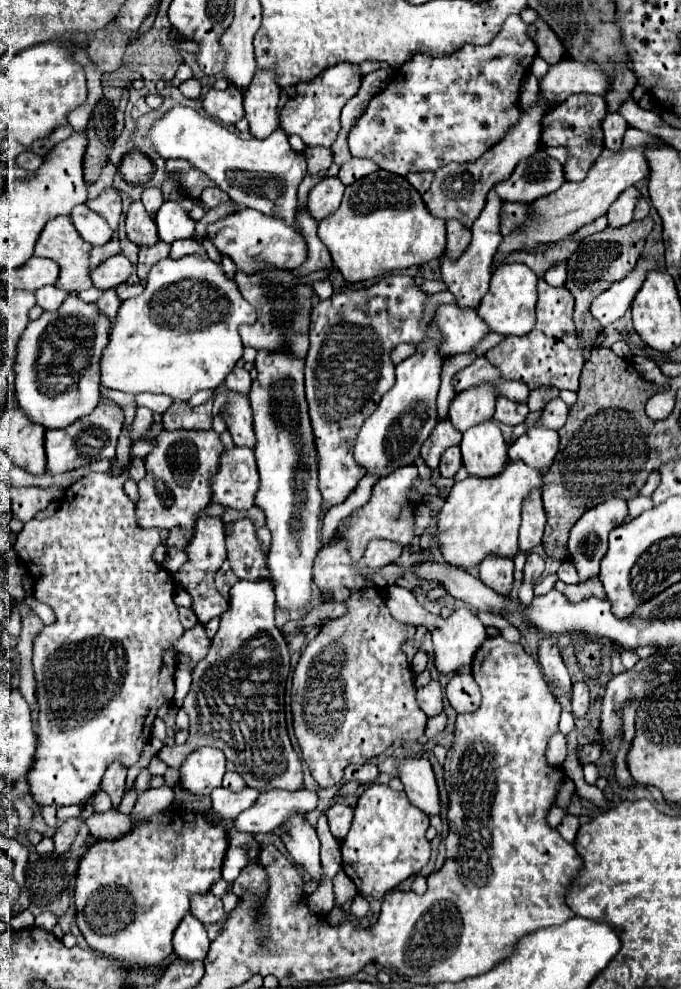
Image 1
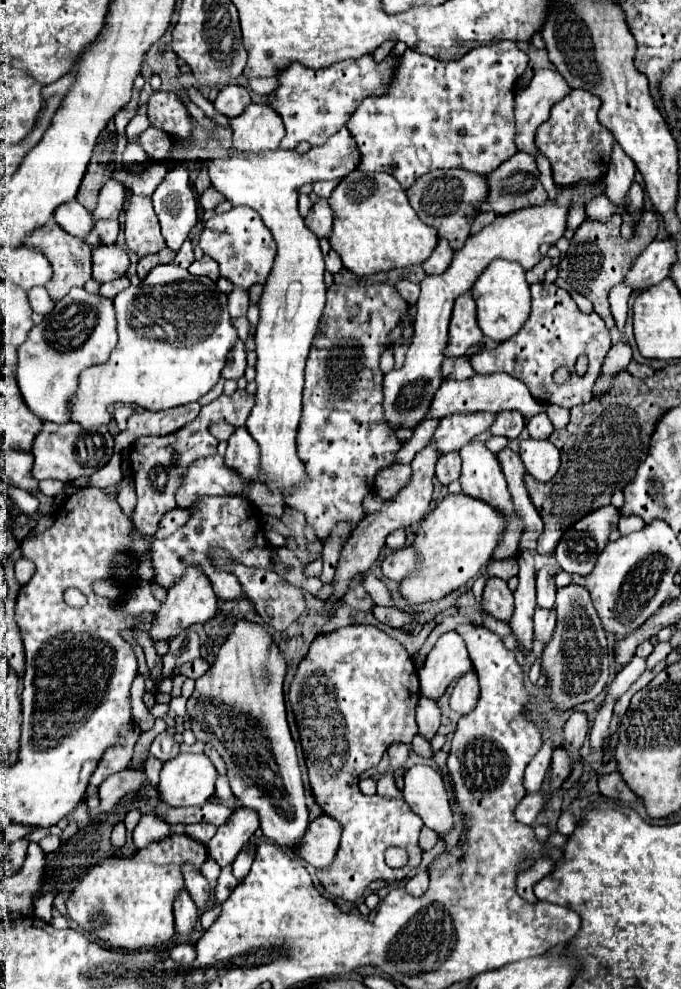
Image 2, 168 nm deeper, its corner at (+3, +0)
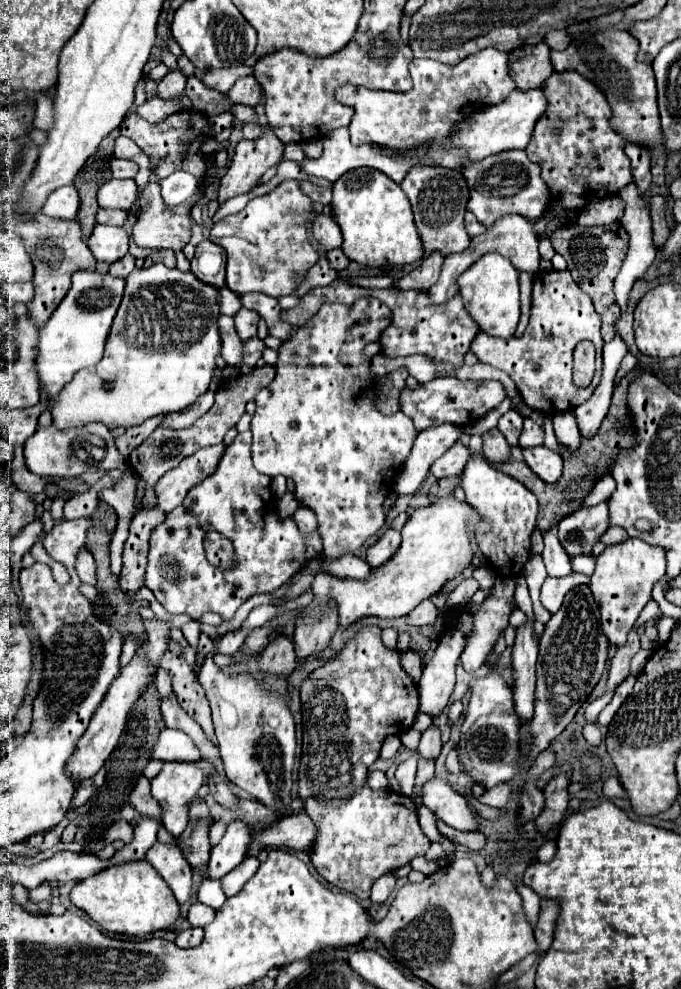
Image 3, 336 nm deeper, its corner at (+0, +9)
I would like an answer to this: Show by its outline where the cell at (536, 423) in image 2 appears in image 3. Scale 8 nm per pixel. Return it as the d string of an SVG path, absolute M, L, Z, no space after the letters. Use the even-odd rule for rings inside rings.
M524 419L524 429L520 435L520 447L532 447L532 445L542 445L544 441L544 429L540 423L534 419Z

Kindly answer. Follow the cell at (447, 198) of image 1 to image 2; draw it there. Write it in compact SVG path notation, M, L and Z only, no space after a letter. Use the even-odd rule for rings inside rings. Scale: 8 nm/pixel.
M431 170L415 180L415 184L405 190L409 204L417 212L423 224L437 230L439 238L447 238L453 250L461 250L469 238L469 228L475 218L475 206L485 200L485 178L479 174L469 174L467 170Z

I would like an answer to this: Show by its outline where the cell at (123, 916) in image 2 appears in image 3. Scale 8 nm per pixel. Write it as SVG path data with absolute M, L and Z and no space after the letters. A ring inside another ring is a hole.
M128 861L128 863L120 863L120 865L112 865L108 869L102 869L102 873L94 873L92 877L86 877L82 881L78 881L74 885L74 889L70 891L70 901L82 909L84 913L88 913L88 917L96 923L100 923L106 931L110 933L122 933L122 935L130 935L130 937L146 937L154 931L166 929L170 927L178 915L178 903L168 887L168 883L160 877L160 873L156 873L156 869L146 861Z

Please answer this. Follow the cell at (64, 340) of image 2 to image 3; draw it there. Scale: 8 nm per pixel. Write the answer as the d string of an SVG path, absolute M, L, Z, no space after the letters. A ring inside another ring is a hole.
M78 271L72 275L72 287L66 297L60 301L52 317L38 329L38 355L36 355L36 371L38 381L44 387L48 397L48 409L40 415L40 425L50 425L52 421L52 405L56 403L62 387L74 377L74 373L82 367L96 365L104 355L106 337L112 327L112 319L122 301L124 279Z

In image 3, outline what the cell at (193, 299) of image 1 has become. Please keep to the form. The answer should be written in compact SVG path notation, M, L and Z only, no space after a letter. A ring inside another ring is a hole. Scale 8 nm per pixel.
M152 265L150 269L134 269L128 279L126 279L126 289L124 289L124 297L122 297L122 303L120 303L120 309L114 317L114 325L112 325L112 331L108 335L108 341L106 341L106 351L104 351L104 357L98 365L94 367L88 367L88 369L80 369L80 373L74 375L74 379L62 389L62 393L58 395L58 401L54 403L52 407L52 417L54 417L54 423L58 429L68 429L68 427L82 427L90 421L100 421L104 423L106 427L114 429L114 427L132 427L132 425L140 425L142 421L146 421L148 417L156 417L156 415L166 415L166 413L174 413L174 411L182 411L186 409L188 405L192 405L198 397L202 397L210 383L212 383L212 377L214 377L214 371L216 371L216 357L220 355L220 331L218 331L218 321L220 317L220 291L214 287L214 285L208 285L208 283L202 283L196 279L196 275L192 271L184 273L180 271L178 267L174 269L168 269L166 265Z

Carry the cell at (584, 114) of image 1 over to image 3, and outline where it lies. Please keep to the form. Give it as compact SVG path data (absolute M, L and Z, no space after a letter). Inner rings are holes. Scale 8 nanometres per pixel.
M564 71L564 73L552 73L552 77L548 77L548 81L544 83L544 93L548 99L548 109L538 119L534 135L526 147L530 161L534 161L542 167L542 179L552 193L550 209L536 221L536 233L540 237L546 235L546 223L548 223L548 215L552 211L560 211L560 209L580 211L588 203L598 201L598 199L606 197L608 193L616 195L616 191L620 187L624 187L632 181L630 159L624 153L626 141L616 131L612 131L612 127L608 125L610 105L604 99L604 95L596 89L596 85L592 85L588 79L580 77L576 71Z

